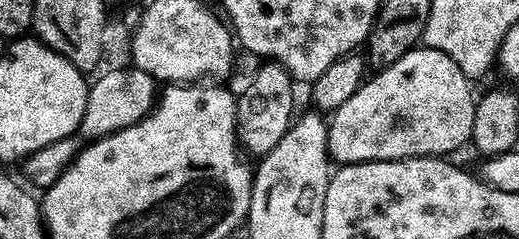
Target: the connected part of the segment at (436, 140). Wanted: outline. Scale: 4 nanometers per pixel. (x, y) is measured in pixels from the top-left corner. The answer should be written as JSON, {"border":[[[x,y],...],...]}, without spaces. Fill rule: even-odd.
{"border":[[[417,46],[372,75],[328,120],[328,154],[337,165],[411,156],[444,158],[471,141],[477,101],[472,96],[474,84],[450,54]]]}

